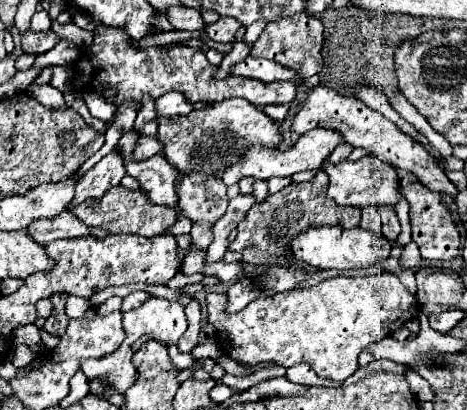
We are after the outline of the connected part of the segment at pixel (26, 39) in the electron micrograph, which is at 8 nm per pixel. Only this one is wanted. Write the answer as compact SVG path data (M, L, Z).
M29 29L22 37L22 49L24 53L37 56L41 55L41 53L51 51L59 41L61 41L61 39L55 35L53 29L38 33Z

